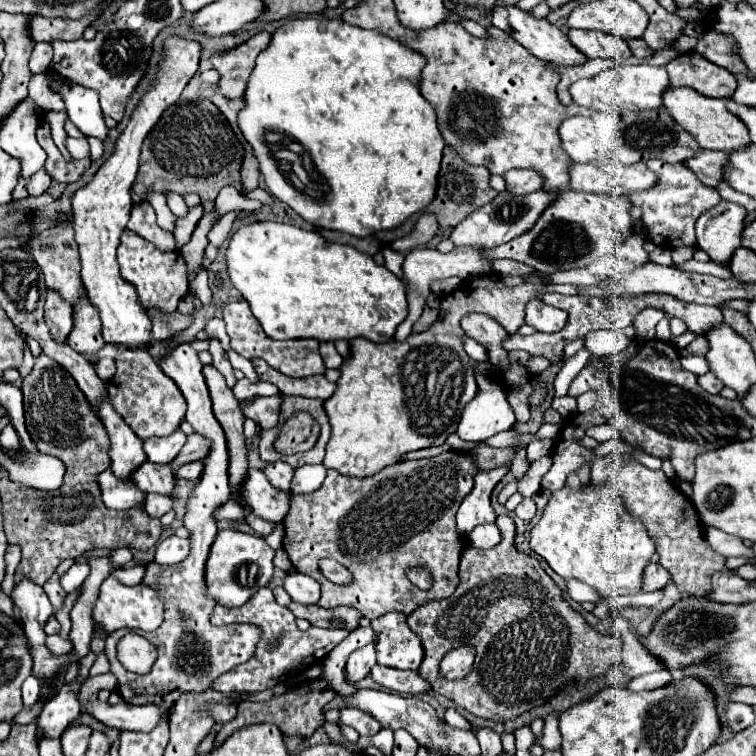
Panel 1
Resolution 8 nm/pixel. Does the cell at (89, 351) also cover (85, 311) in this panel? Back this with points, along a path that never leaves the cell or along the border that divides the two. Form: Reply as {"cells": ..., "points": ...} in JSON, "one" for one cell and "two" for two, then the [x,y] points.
{"cells":"one","points":[[88,331]]}

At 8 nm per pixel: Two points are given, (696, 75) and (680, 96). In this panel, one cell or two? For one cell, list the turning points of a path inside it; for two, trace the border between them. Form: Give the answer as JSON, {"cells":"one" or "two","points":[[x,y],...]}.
{"cells":"two","points":[[671,86],[692,88],[698,91],[698,93],[702,93],[702,95],[706,97],[723,98]]}

